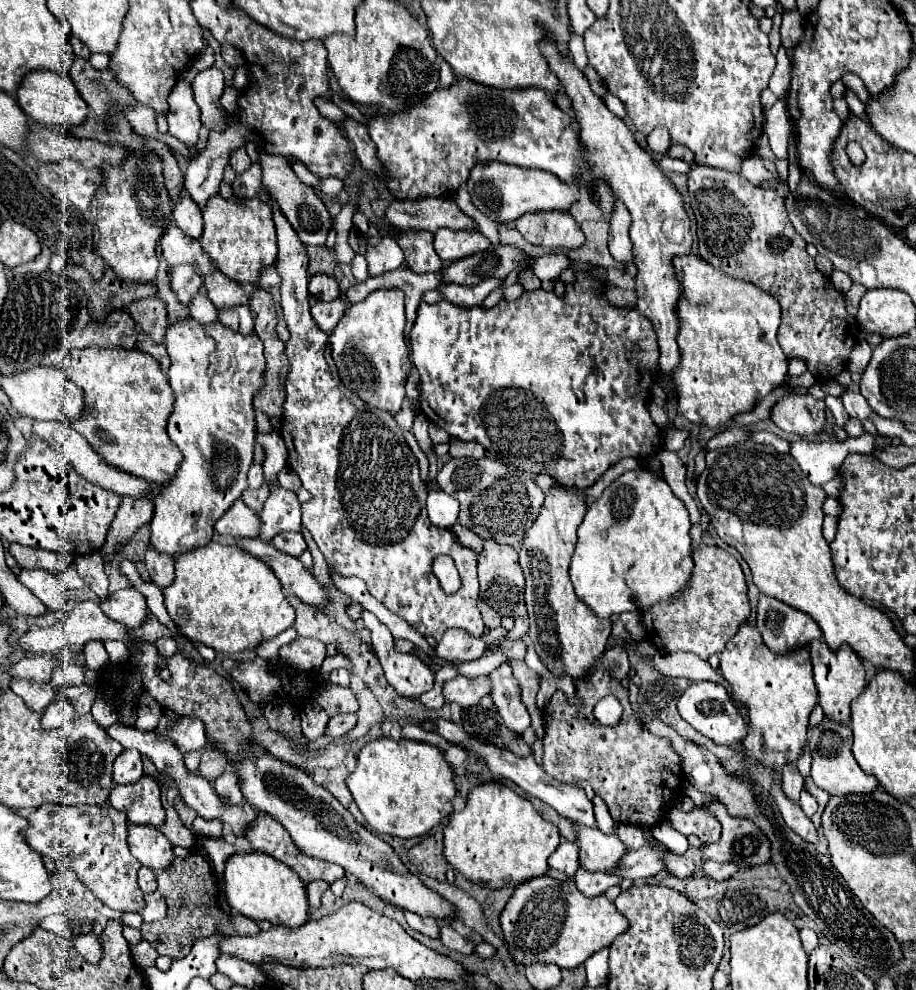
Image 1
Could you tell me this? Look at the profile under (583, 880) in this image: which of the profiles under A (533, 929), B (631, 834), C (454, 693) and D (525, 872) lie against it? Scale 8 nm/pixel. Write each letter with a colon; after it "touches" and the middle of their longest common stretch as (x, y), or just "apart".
A: touches (583, 893)
B: apart
C: apart
D: apart

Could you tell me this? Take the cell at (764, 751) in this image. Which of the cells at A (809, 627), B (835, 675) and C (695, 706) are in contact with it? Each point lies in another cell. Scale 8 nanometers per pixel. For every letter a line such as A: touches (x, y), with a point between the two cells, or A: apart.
A: touches (771, 649)
B: touches (813, 674)
C: touches (747, 731)

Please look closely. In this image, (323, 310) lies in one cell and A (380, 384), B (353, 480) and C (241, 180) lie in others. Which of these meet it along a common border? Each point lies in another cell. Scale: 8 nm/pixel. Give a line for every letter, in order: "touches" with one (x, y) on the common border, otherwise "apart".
A: touches (339, 320)
B: touches (316, 323)
C: apart

